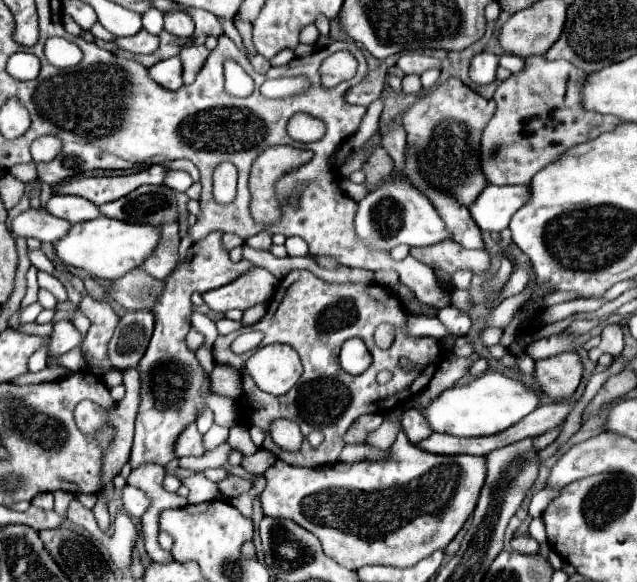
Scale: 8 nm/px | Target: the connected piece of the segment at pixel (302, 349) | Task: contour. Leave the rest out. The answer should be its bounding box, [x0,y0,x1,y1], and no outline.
[214,270,442,466]

